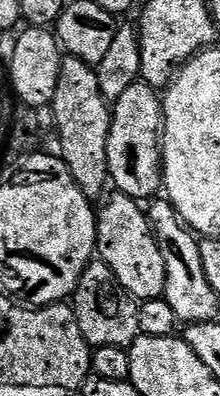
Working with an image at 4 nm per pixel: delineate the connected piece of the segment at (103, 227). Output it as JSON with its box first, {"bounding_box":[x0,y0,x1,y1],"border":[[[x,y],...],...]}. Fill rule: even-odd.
{"bounding_box":[97,191,167,302],"border":[[[114,191],[113,197],[97,212],[97,242],[105,256],[103,263],[109,268],[114,280],[138,302],[162,299],[167,281],[167,269],[163,262],[156,238],[138,201],[124,193]]]}

